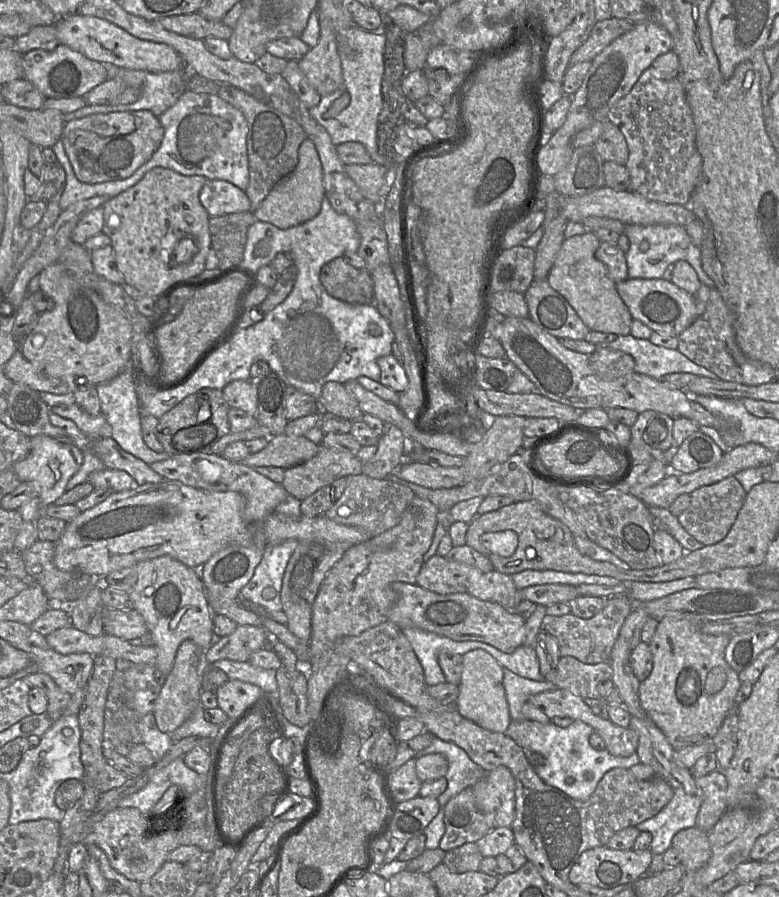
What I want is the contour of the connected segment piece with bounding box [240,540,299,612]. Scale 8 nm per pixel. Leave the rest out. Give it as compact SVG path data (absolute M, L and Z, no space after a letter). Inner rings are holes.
M286 540L277 545L266 545L261 562L256 567L253 577L240 592L244 601L261 605L270 612L281 611L281 588L287 564L295 551L298 541ZM266 587L275 589L276 595L271 600L262 596Z

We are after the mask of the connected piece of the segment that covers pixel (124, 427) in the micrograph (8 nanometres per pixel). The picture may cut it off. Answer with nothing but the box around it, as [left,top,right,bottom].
[97,358,171,465]

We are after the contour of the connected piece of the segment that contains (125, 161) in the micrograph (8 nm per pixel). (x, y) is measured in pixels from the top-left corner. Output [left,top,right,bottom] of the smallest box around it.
[61,110,165,184]

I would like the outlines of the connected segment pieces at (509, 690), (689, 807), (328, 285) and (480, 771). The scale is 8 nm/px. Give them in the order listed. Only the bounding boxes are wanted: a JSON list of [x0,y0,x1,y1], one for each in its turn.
[[503,667,556,720],[636,787,701,855],[320,257,374,304],[416,737,487,807]]

